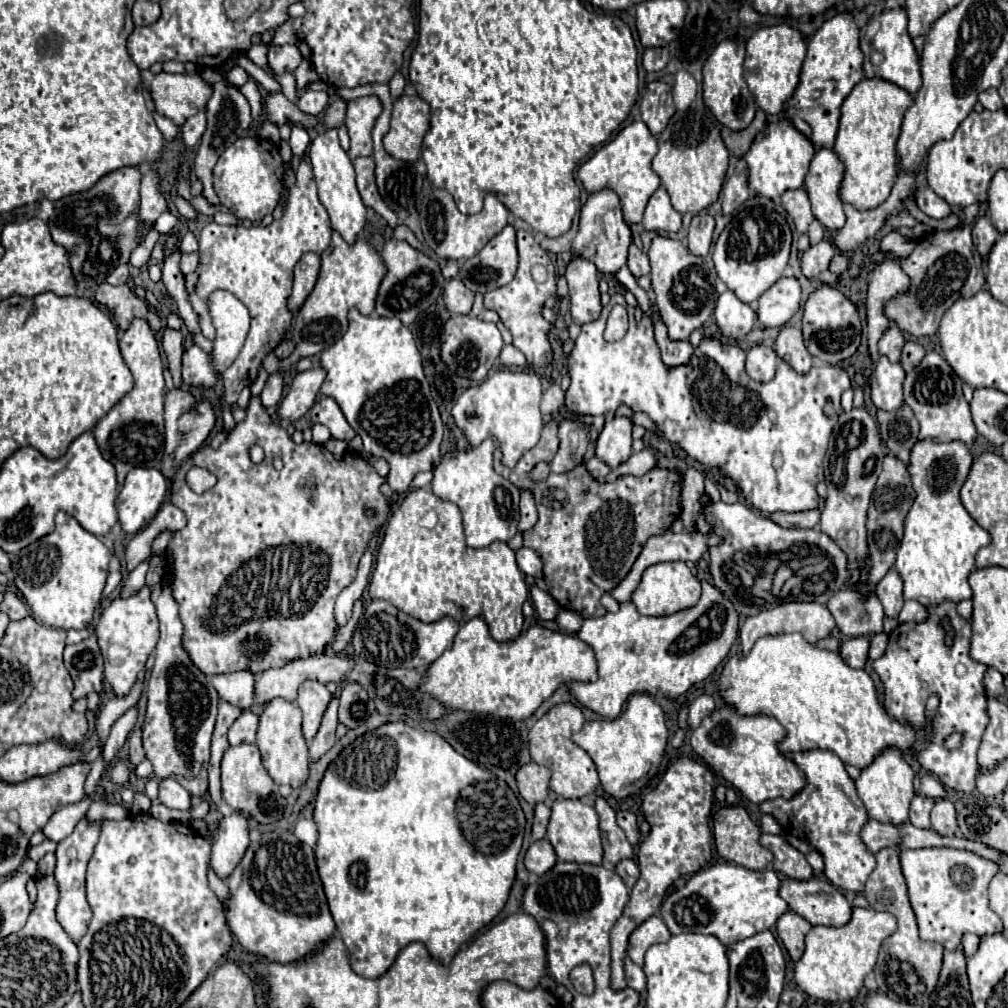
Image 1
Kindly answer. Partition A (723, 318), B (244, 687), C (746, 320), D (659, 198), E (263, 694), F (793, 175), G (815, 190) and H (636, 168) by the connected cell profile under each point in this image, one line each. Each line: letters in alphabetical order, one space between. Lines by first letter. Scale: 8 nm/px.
A C
B
D
E
F
G
H

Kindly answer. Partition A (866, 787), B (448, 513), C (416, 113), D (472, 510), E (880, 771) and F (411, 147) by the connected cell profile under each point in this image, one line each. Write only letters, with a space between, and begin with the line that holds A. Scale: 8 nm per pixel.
A E
B
C F
D

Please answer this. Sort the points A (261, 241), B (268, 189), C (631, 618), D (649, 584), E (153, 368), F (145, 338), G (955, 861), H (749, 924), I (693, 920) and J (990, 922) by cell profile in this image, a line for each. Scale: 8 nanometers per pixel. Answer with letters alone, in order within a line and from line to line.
A
B
C
D
E F
G J
H I

